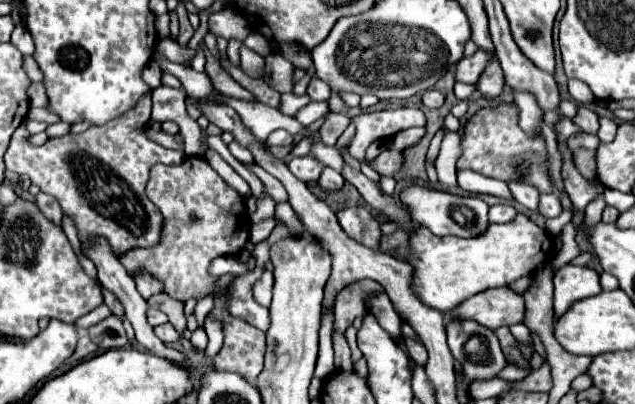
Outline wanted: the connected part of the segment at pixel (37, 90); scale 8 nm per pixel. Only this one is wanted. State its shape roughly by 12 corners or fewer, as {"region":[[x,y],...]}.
{"region":[[30,83],[26,95],[30,107],[46,107],[42,83]]}

